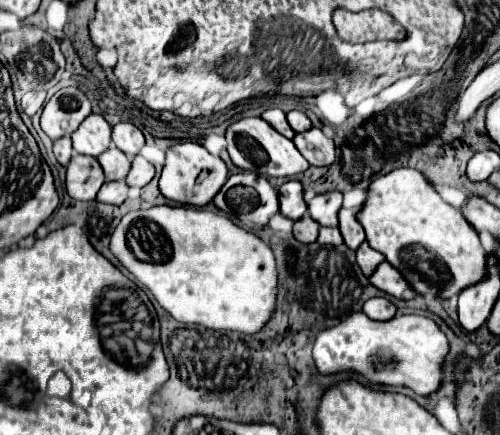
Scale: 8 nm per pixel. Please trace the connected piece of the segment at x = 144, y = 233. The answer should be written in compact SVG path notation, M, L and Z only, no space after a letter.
M180 205L130 211L112 233L110 249L120 263L156 297L160 307L180 323L254 335L264 329L276 311L278 269L272 249L258 235L234 225L226 215Z

